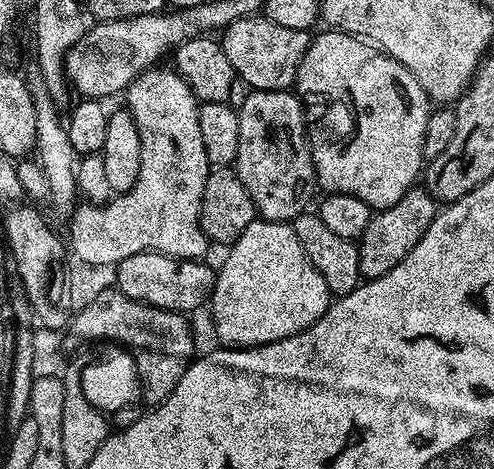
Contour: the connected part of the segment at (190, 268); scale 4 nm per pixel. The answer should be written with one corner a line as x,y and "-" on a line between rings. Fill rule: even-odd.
157,251
134,253
134,257
126,257
115,264
115,290
139,303
147,303
163,311
189,313
207,304
212,297
216,284
217,268
207,267
207,262
198,259
175,259

